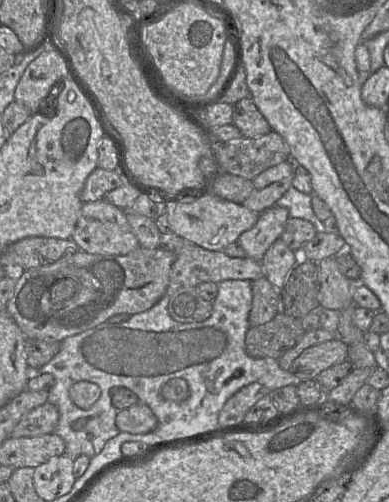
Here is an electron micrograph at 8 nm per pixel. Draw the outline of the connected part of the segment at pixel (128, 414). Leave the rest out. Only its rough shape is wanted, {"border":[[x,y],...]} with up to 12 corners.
{"border":[[147,405],[120,410],[115,424],[121,432],[145,434],[158,419]]}

